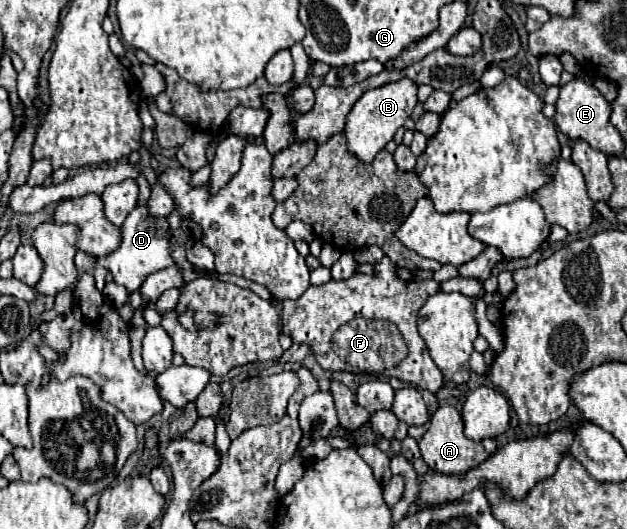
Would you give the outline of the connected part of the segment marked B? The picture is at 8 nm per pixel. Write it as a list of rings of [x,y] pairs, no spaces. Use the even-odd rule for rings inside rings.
[[[401,79],[377,89],[369,89],[363,97],[351,107],[345,119],[345,137],[347,149],[353,153],[361,163],[371,163],[375,155],[393,139],[395,131],[403,127],[403,123],[411,117],[413,107],[417,105],[417,85],[409,79]]]

